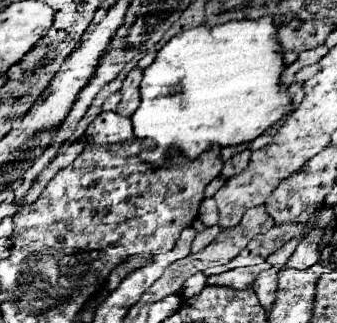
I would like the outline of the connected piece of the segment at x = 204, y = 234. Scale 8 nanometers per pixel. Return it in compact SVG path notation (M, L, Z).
M215 225L215 227L209 227L209 229L201 231L201 233L197 233L197 237L195 237L195 241L193 241L193 249L191 249L191 253L197 253L199 249L203 249L203 245L209 245L209 243L217 237L219 231L221 231L221 229Z

